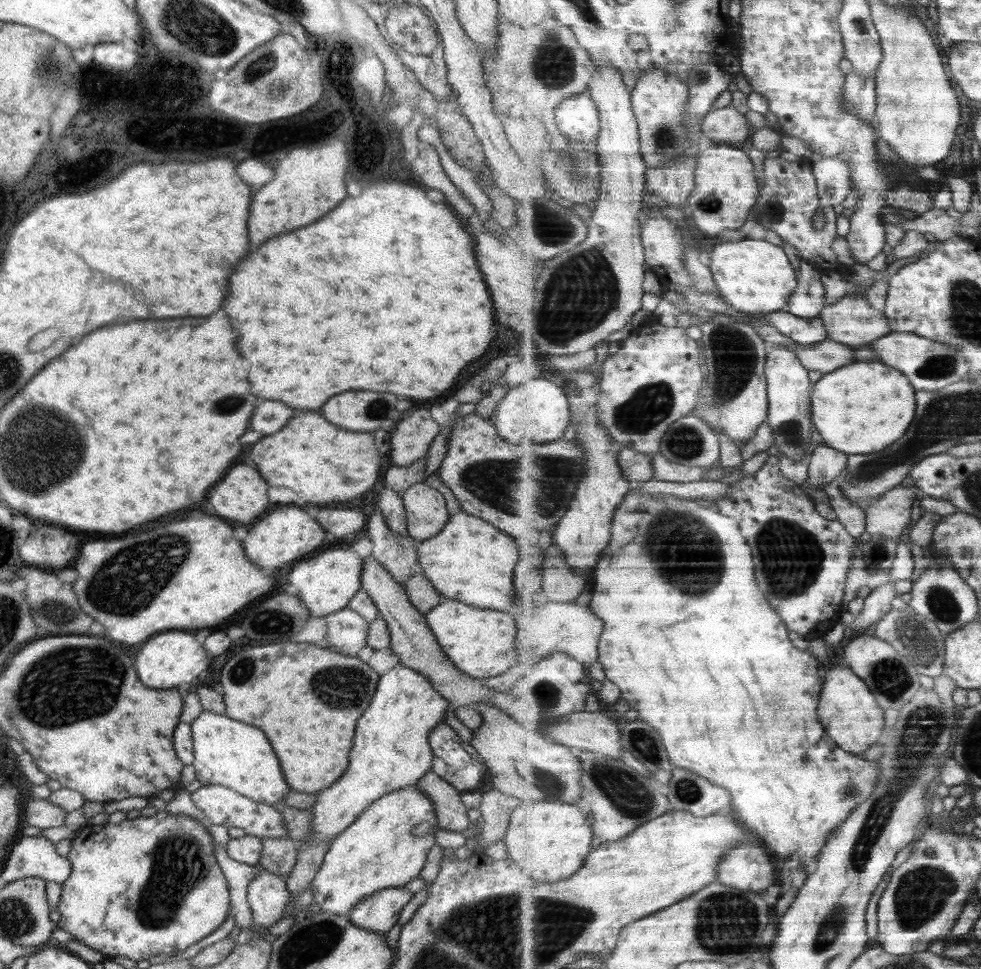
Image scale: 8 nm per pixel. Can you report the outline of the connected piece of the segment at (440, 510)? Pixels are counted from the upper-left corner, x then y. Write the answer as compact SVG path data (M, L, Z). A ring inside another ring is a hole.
M416 482L401 495L409 536L419 541L439 533L449 519L442 494L424 482Z

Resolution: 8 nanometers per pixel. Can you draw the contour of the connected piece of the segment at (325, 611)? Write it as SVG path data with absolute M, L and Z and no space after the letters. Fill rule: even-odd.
M327 549L292 568L288 582L298 588L298 597L304 602L311 617L325 617L336 613L349 603L349 600L361 589L363 558L350 549Z

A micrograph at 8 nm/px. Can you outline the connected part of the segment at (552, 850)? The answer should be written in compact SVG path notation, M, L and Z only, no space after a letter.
M535 801L534 804L526 802L517 806L510 815L509 825L503 838L506 843L509 857L516 862L517 868L526 870L526 876L535 870L536 878L544 882L556 882L564 878L573 877L584 868L588 856L593 851L595 828L592 815L582 811L576 804L566 802Z

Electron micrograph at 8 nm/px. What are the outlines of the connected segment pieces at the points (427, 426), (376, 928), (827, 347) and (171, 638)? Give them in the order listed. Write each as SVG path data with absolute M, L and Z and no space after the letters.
M428 410L404 416L390 438L390 460L394 466L408 466L425 456L441 427Z
M391 886L361 900L348 914L354 926L378 934L388 934L397 924L402 908L406 908L414 894L402 886Z
M832 339L815 345L798 345L790 349L797 353L808 370L819 370L823 374L857 362L856 349L858 347Z
M164 632L158 634L154 638L150 638L136 654L134 658L134 668L138 672L140 682L144 682L146 686L156 690L169 689L186 689L188 684L192 682L202 672L208 668L208 656L202 648L202 643L198 644L190 634L184 632Z

